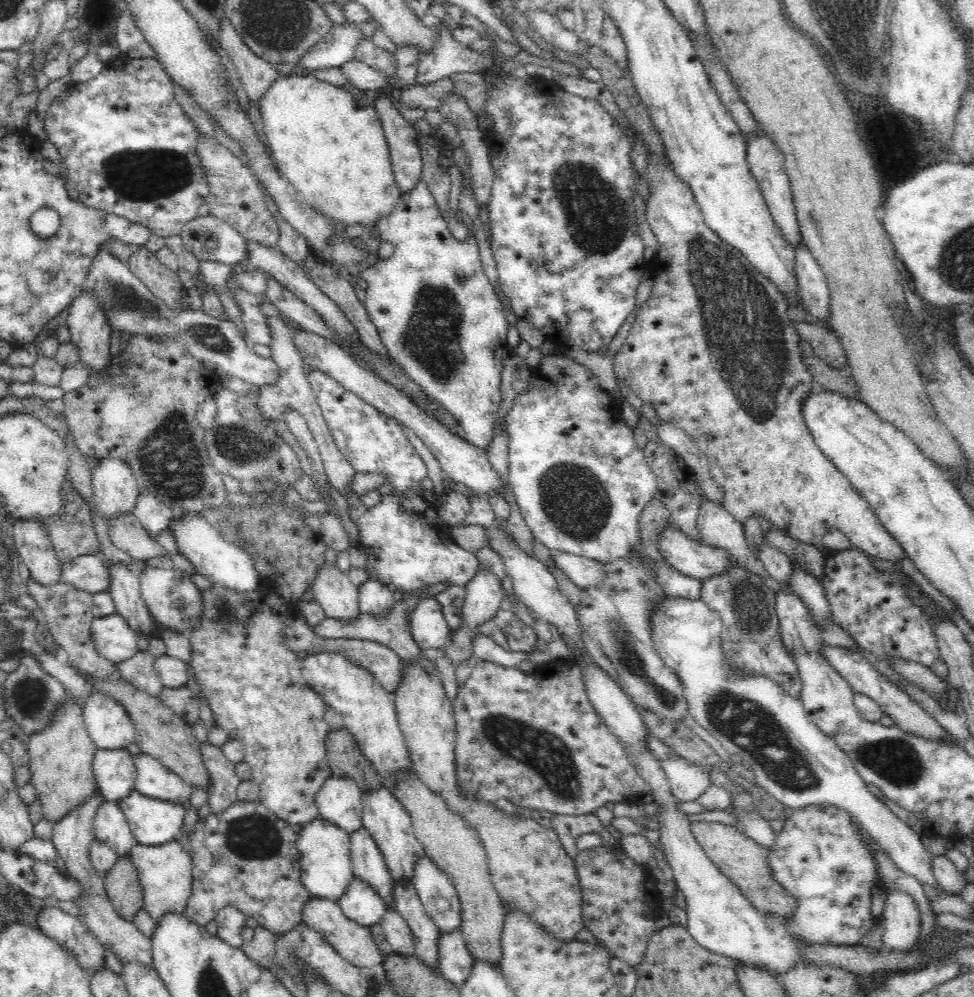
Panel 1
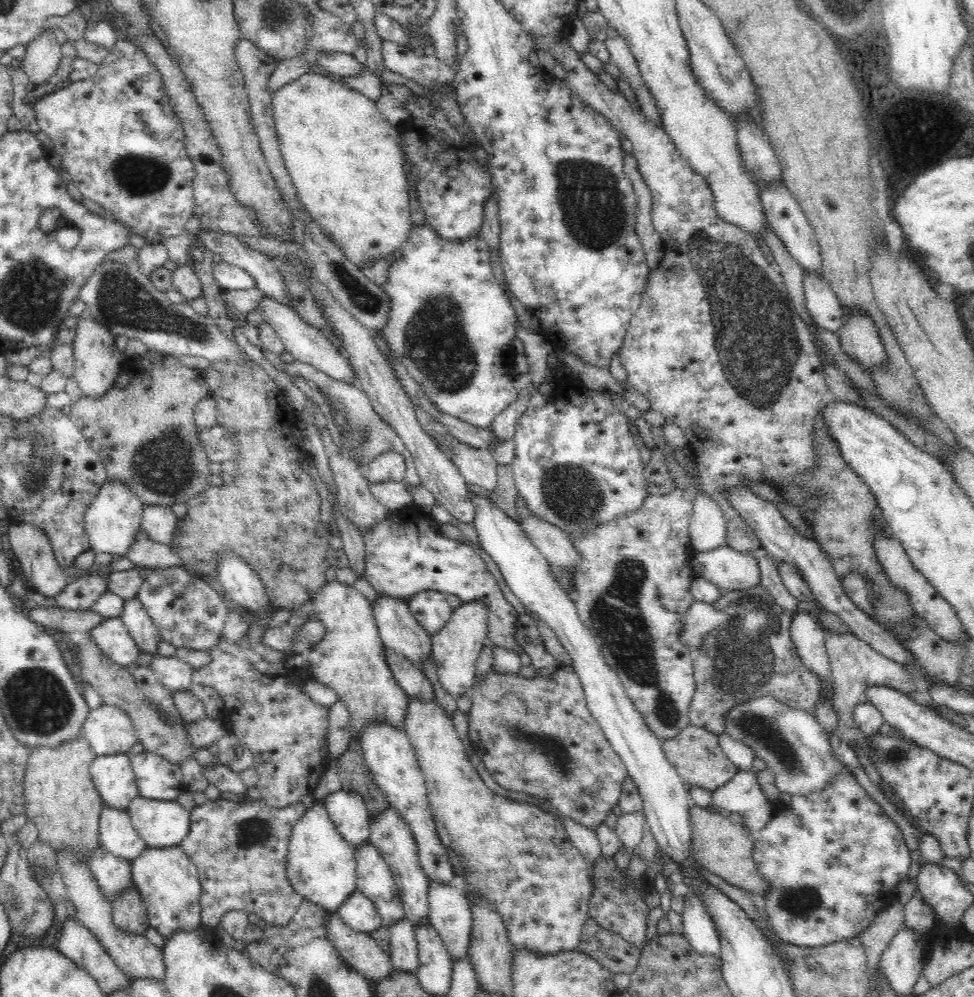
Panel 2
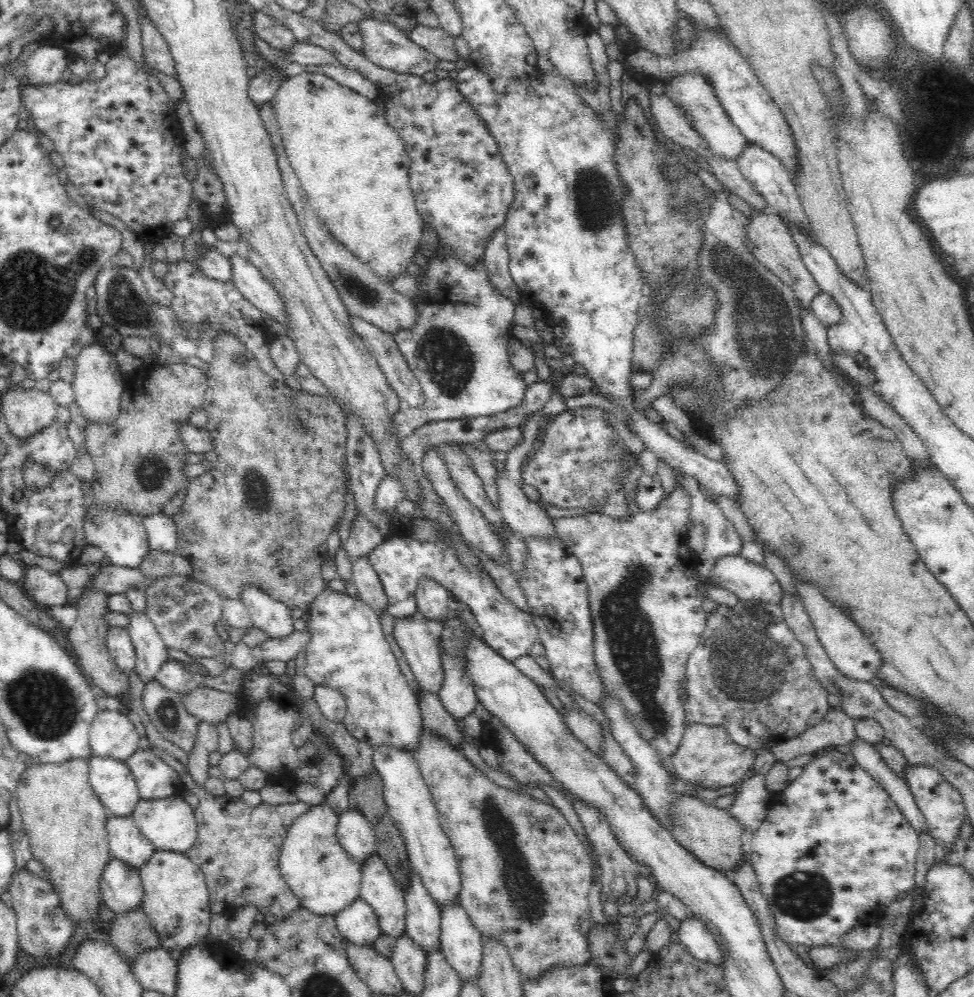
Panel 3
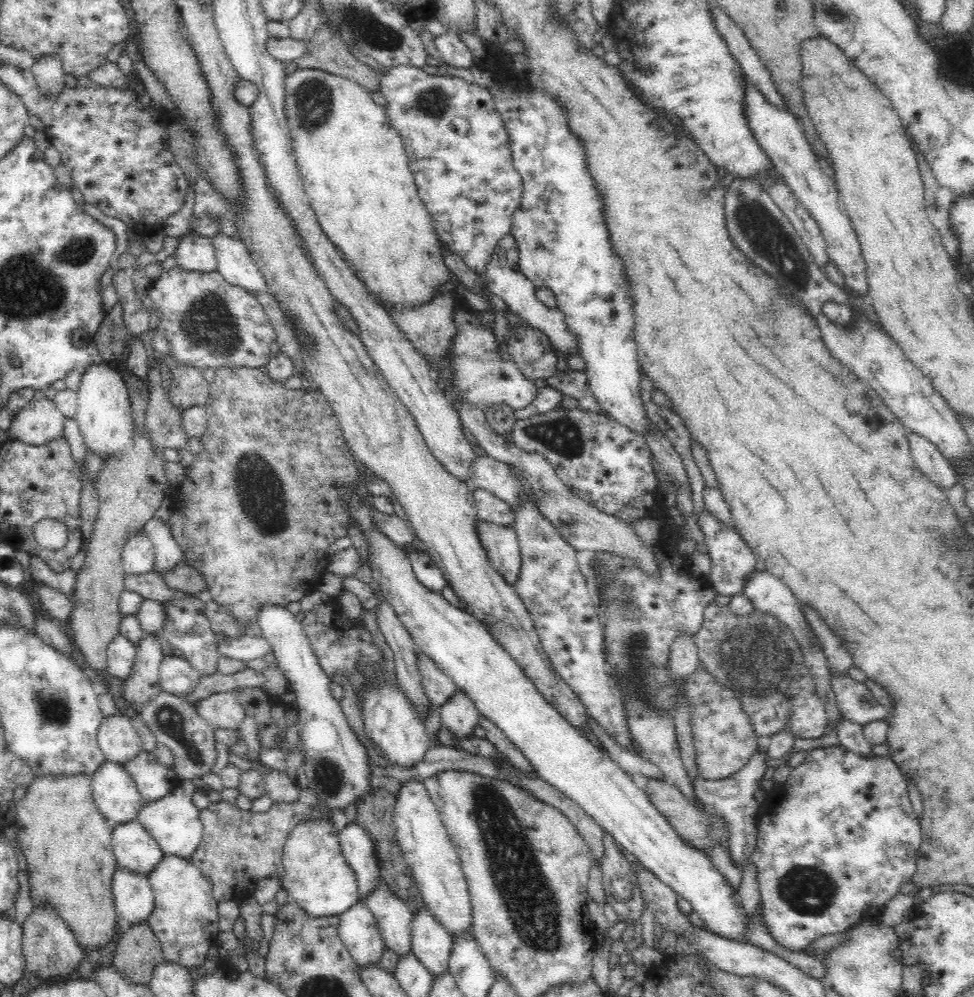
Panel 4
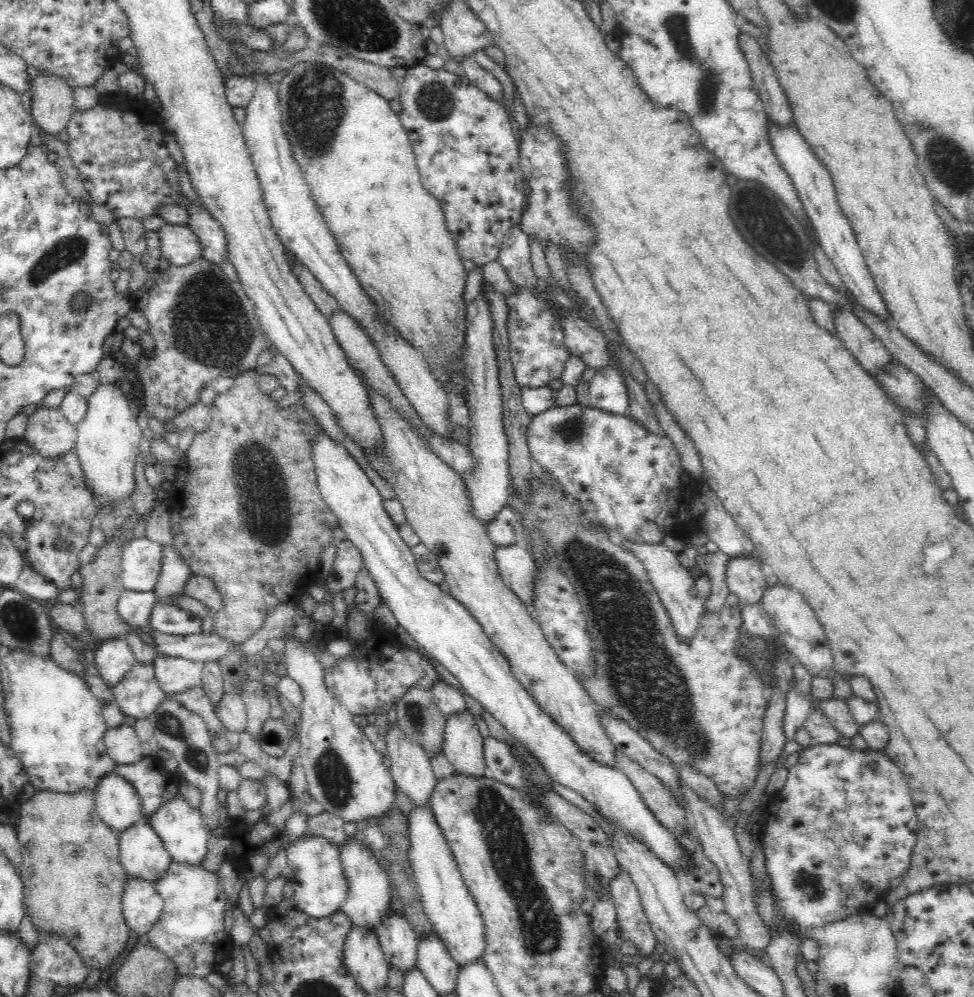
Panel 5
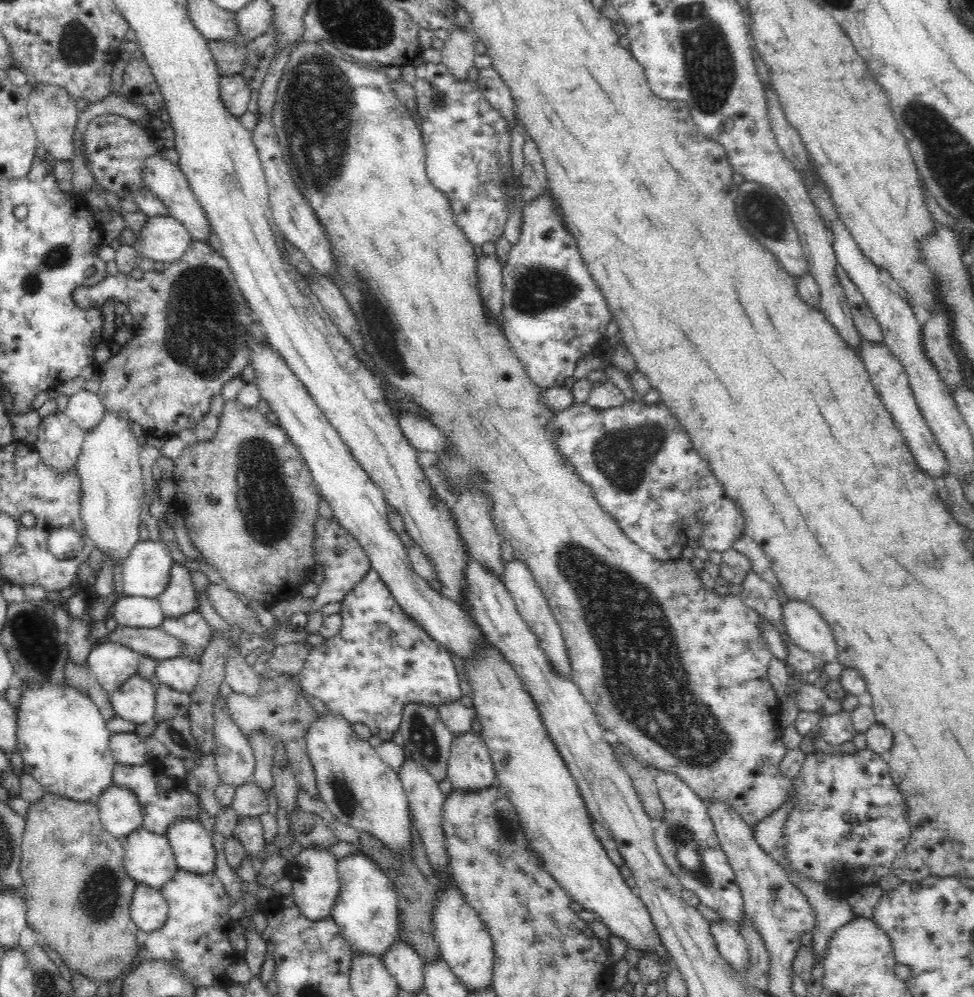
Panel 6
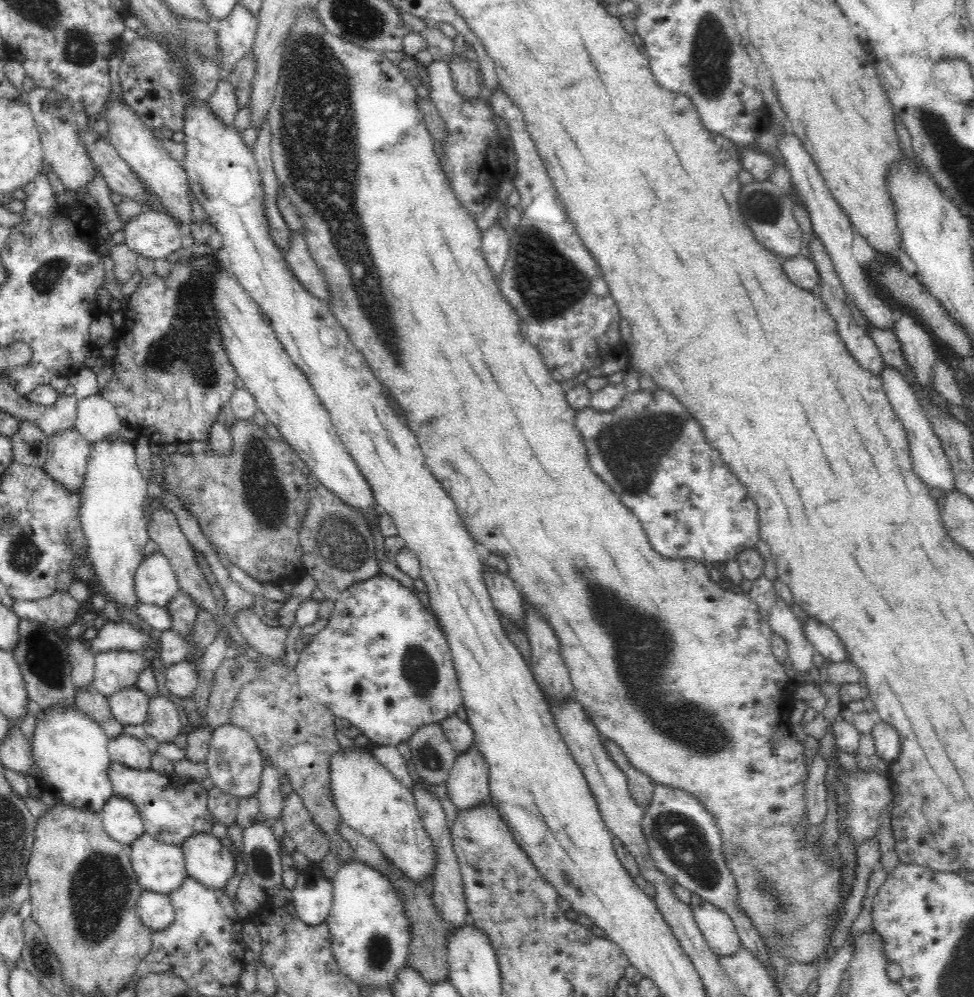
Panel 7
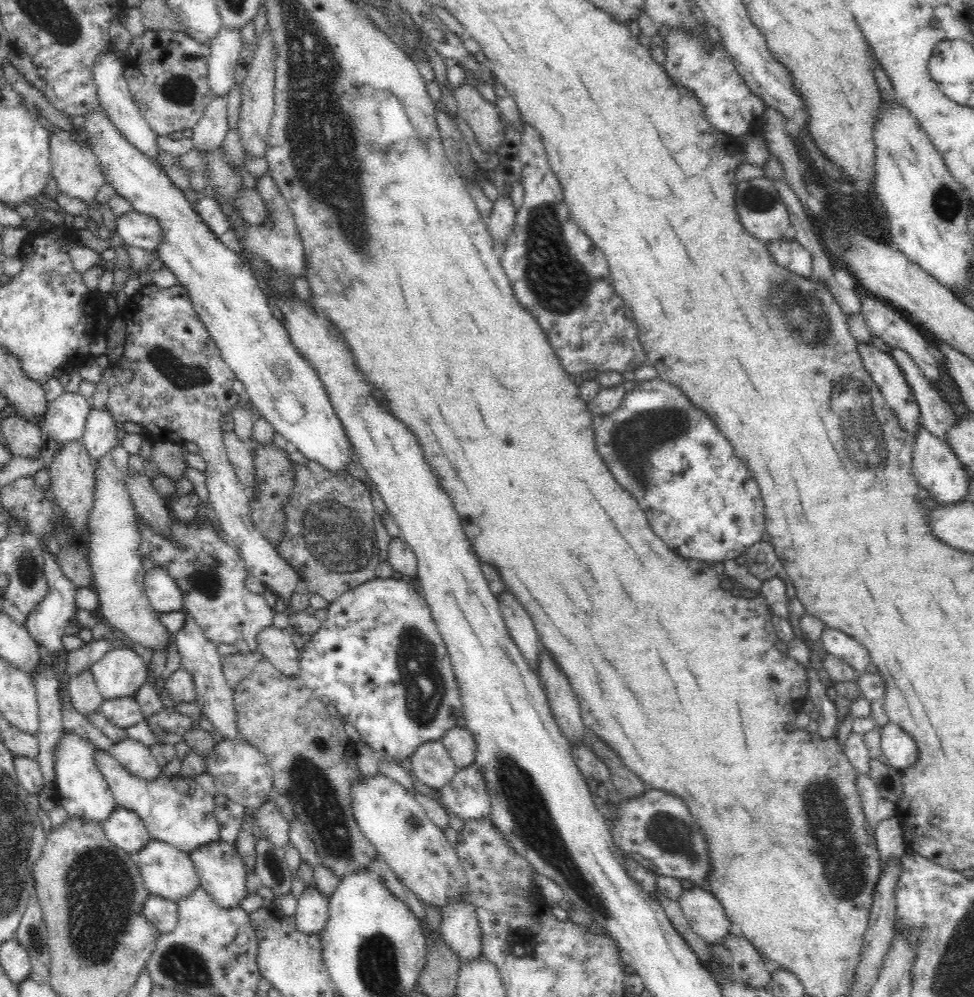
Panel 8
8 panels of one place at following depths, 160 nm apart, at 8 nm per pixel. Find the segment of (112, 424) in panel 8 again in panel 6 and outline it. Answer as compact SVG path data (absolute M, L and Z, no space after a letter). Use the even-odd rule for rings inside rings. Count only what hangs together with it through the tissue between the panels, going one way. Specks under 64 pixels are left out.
M81 389L78 394L69 397L64 414L78 424L83 431L88 431L100 422L100 418L105 414L105 407L97 394Z

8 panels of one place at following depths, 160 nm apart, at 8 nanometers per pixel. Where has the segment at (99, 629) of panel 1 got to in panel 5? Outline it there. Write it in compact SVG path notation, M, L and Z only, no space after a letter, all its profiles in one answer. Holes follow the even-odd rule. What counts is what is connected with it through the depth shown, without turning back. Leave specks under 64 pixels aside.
M122 636L98 643L95 665L108 685L115 685L137 661L132 649Z

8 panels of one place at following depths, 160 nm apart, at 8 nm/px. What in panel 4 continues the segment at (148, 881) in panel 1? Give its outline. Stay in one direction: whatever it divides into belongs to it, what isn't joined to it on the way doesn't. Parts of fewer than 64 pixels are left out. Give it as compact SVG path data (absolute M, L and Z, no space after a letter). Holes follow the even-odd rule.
M163 854L152 869L146 876L154 893L154 910L145 921L157 936L165 960L196 968L213 951L215 938L220 934L213 885L189 859L178 855Z

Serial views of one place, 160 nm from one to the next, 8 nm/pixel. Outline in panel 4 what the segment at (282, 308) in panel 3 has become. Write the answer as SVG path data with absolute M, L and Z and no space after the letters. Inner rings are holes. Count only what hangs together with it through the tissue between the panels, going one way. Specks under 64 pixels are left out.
M218 233L211 239L217 257L217 272L226 280L226 282L233 286L238 286L253 295L270 294L263 275L260 273L260 270L252 259L248 249L246 249L246 245L244 245L240 239L235 237L230 238L224 233Z

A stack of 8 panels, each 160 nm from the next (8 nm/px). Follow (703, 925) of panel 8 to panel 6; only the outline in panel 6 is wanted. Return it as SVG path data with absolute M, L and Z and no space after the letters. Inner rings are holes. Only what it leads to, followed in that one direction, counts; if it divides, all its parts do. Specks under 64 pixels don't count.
M727 921L710 923L710 930L715 938L719 953L724 960L739 973L744 974L749 967L749 952L746 941L742 938L736 924Z

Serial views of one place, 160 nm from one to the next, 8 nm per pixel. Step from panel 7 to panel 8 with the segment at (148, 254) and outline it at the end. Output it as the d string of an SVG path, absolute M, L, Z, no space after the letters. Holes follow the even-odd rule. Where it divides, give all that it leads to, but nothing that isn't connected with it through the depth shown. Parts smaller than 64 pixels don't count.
M131 211L117 217L118 236L126 245L155 252L163 239L158 219L153 216Z

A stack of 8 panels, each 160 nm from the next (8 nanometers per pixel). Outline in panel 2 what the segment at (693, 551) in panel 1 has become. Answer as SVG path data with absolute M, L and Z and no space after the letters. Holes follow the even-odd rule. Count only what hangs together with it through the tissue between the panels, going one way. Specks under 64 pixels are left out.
M720 546L710 552L695 552L686 560L695 577L700 577L723 590L746 590L760 583L758 561L751 553L738 552L730 547Z

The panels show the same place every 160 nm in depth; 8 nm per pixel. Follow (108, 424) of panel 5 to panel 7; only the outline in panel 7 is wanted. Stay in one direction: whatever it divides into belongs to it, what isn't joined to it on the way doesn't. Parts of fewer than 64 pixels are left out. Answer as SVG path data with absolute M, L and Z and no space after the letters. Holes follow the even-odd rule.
M117 437L115 441L102 438L98 442L92 442L90 454L84 472L82 486L78 490L81 497L79 508L79 519L83 533L88 540L86 553L90 558L93 572L98 578L98 582L104 586L108 596L116 602L117 606L124 608L134 608L139 600L134 593L134 572L140 566L142 558L146 555L144 551L149 532L147 531L146 518L144 517L144 500L146 500L146 490L148 482L136 465L136 453L134 453L134 441Z

